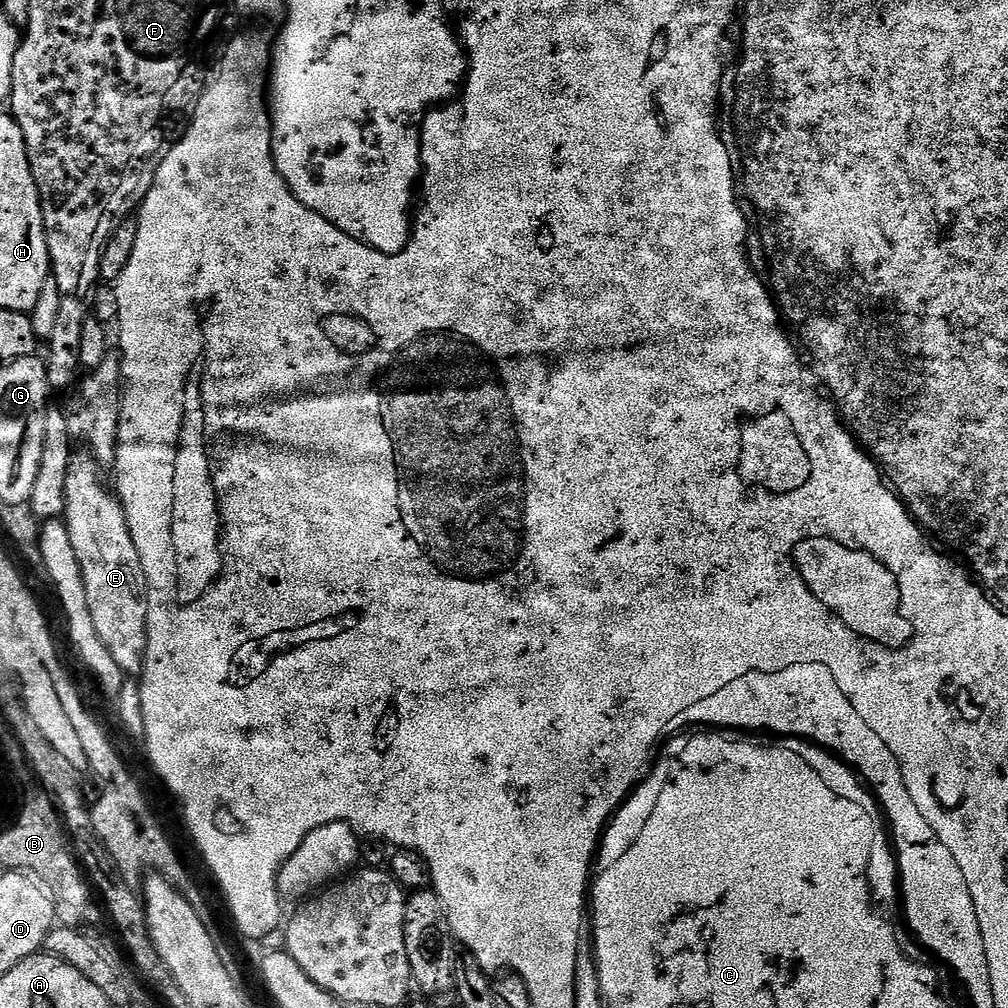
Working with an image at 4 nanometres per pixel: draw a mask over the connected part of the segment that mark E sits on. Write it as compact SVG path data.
M83 455L73 459L66 478L66 523L70 542L84 575L98 638L102 638L114 662L118 662L125 674L140 674L144 671L144 652L148 648L150 576L140 561L138 546L134 546L124 505L117 493L100 481L101 465L91 455Z

